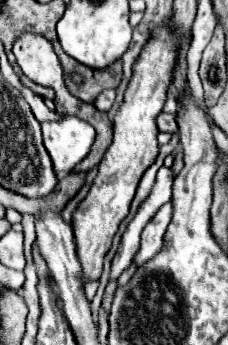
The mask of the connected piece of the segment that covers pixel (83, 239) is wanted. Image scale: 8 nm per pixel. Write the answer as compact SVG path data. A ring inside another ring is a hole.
M170 24L152 32L152 40L144 46L144 52L134 64L134 76L124 94L124 104L120 104L120 110L114 118L112 144L106 150L102 162L98 164L98 174L88 196L78 204L72 216L76 254L82 264L82 276L80 276L82 284L100 278L104 256L112 246L120 222L128 216L130 202L136 194L138 182L158 156L156 116L162 112L162 106L166 102L166 92L172 84L172 68L178 54L176 42L178 40L170 30Z

